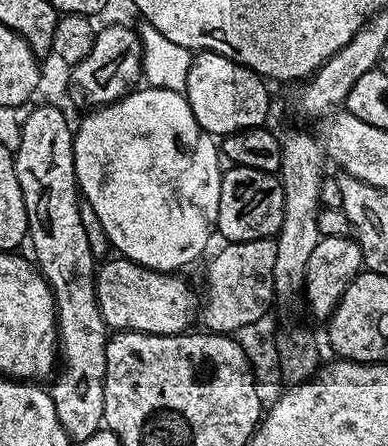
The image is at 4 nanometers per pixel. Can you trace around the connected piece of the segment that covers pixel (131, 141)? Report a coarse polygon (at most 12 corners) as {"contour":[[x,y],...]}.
{"contour":[[140,87],[74,129],[120,257],[168,274],[216,231],[224,169],[186,95]]}

